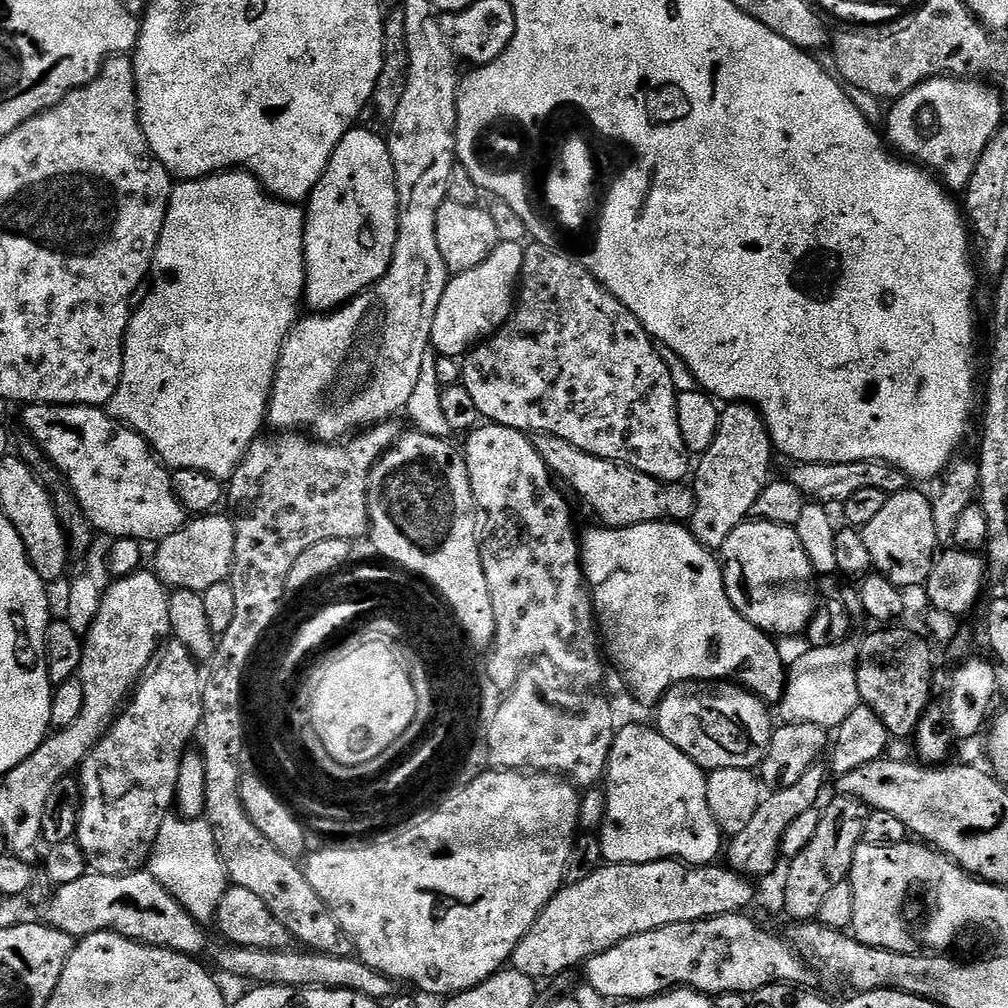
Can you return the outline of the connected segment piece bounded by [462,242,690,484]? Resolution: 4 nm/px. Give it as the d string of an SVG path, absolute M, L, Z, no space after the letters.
M535 242L525 247L518 285L518 303L515 305L512 316L495 334L477 344L463 357L462 383L466 390L470 390L481 417L485 421L510 426L525 434L538 432L554 434L554 438L562 438L565 442L570 442L570 446L578 446L578 450L586 450L586 454L594 454L598 458L606 458L630 466L634 470L642 470L642 474L650 474L650 478L658 478L675 484L689 479L690 453L686 442L682 442L682 430L678 427L678 410L676 409L678 393L674 382L670 382L670 370L666 370L666 362L662 362L662 358L658 358L658 354L655 353L652 337L638 322L638 318L634 318L634 314L630 314L630 310L626 310L626 306L618 302L618 298L611 296L590 272L587 272L571 256L557 252L555 247Z

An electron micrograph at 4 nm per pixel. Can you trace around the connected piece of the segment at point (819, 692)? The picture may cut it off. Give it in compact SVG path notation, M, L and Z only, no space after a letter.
M845 642L812 648L798 662L787 669L784 681L784 696L778 702L779 719L785 724L813 724L825 730L835 730L848 715L861 707L856 677L855 643Z

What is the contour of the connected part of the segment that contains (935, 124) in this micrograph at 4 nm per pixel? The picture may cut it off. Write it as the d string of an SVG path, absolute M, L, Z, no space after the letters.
M936 76L899 96L886 112L886 140L891 151L935 174L949 190L967 188L982 150L1005 123L1001 93L984 82L980 78Z

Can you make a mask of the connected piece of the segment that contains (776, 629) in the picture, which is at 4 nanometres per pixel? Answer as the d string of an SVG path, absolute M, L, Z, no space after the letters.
M749 519L726 538L722 567L726 594L742 618L773 638L798 636L807 629L818 597L812 593L814 569L795 527Z

